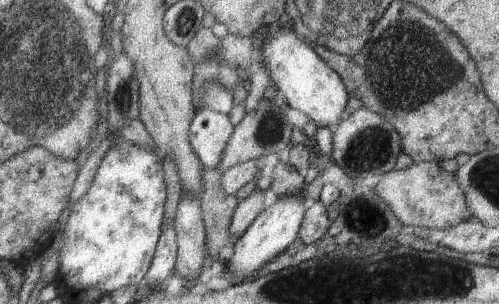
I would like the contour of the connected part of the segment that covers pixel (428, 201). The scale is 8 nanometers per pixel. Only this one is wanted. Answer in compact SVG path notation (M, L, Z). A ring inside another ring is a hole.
M435 162L413 163L409 167L391 170L374 185L373 191L381 197L403 225L424 229L450 229L470 215L465 194L455 174L446 171Z

